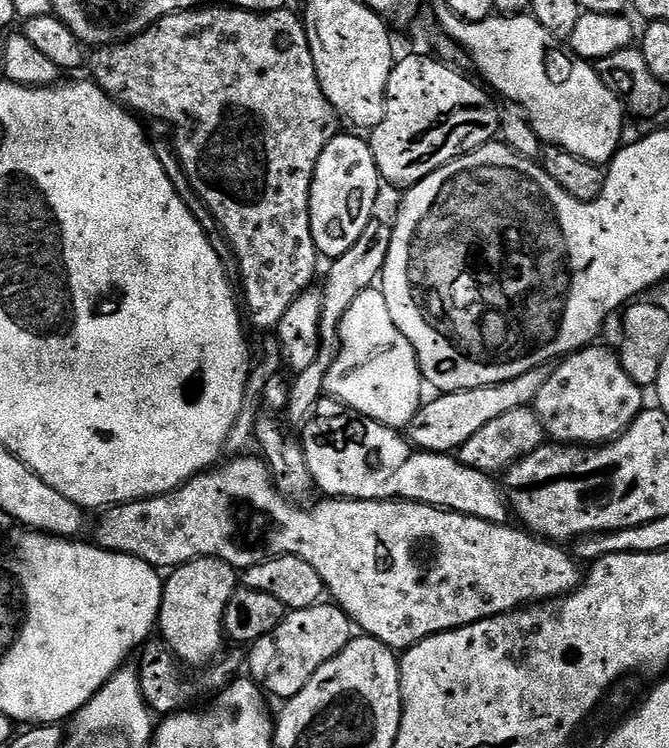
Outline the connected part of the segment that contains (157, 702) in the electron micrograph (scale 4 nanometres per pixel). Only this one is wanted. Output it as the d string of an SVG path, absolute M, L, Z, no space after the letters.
M149 638L144 641L139 649L140 664L135 665L136 677L140 680L140 689L142 690L142 698L145 704L157 717L163 718L171 716L174 712L183 712L189 707L188 704L196 695L199 694L200 688L204 692L215 694L221 688L225 688L237 679L242 672L242 660L236 656L225 655L223 658L217 659L211 666L205 667L199 673L197 680L191 680L187 676L189 673L185 671L176 655L169 650L167 644L160 638Z

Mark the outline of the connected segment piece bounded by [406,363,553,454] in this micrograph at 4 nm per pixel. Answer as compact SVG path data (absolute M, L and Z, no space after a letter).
M551 363L541 364L539 368L532 368L526 374L501 384L437 395L437 400L432 400L429 404L428 401L421 403L414 418L410 418L406 439L412 447L421 448L423 452L455 453L467 440L474 438L474 434L478 434L486 422L494 422L494 418L507 414L509 410L529 407L535 401L538 390L546 386L552 369Z

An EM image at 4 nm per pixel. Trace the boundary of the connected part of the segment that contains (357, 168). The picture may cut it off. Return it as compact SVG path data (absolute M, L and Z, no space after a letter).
M338 134L318 158L310 190L310 230L314 234L316 251L321 257L335 258L346 254L358 242L362 230L374 218L376 199L380 196L382 177L374 162L371 143L363 135Z

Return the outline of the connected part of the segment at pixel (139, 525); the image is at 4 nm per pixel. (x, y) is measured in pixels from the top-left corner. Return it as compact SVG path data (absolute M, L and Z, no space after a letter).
M240 454L237 455L235 458L230 458L234 460L226 461L227 459L225 459L223 462L217 463L215 466L209 468L208 471L200 472L195 478L193 478L193 480L188 480L182 487L175 488L173 492L167 492L166 494L162 494L161 496L151 496L151 498L148 500L132 500L131 502L129 502L129 504L118 504L107 509L107 511L105 511L103 515L101 515L104 517L101 518L100 525L98 525L96 528L96 537L94 537L95 543L99 545L99 547L107 548L110 552L121 552L122 554L126 554L127 556L138 558L142 562L151 564L152 567L157 570L171 570L174 568L179 568L182 564L188 564L192 560L201 560L201 558L203 558L204 556L215 556L217 560L221 560L222 562L231 564L232 567L237 570L243 570L245 568L249 568L250 566L254 566L258 562L267 560L270 556L297 556L298 558L302 558L302 562L310 562L310 566L314 566L314 570L318 570L318 578L322 578L322 582L324 583L327 595L331 597L333 601L335 601L335 603L341 610L344 611L345 617L347 617L349 621L352 619L353 622L356 623L358 627L360 627L359 631L363 633L363 635L372 636L375 640L377 640L378 642L382 642L387 646L387 648L393 650L413 648L413 646L417 644L419 640L425 640L427 636L433 636L434 634L438 634L439 632L449 632L450 630L454 630L455 628L461 628L462 626L466 626L467 624L473 624L474 622L485 620L486 618L490 618L491 616L497 616L498 614L502 614L503 612L515 612L517 608L521 606L527 606L533 602L543 602L545 600L554 600L558 596L567 596L569 592L572 592L575 590L575 588L580 587L580 581L582 579L582 568L581 565L578 563L575 555L573 555L571 551L563 552L563 550L560 549L563 547L557 546L555 543L549 542L543 538L537 538L535 535L529 534L527 531L521 530L519 527L516 527L516 529L512 528L513 526L509 526L508 524L491 524L490 522L482 522L482 518L470 518L466 514L447 512L445 508L435 508L434 506L430 506L429 504L415 504L413 500L345 500L343 498L324 498L321 499L321 504L314 505L313 508L309 510L309 512L303 512L303 510L299 508L299 506L301 506L299 503L293 502L291 499L288 499L275 488L275 483L272 481L269 467L265 463L265 461L261 459L259 455L248 455L249 454Z

